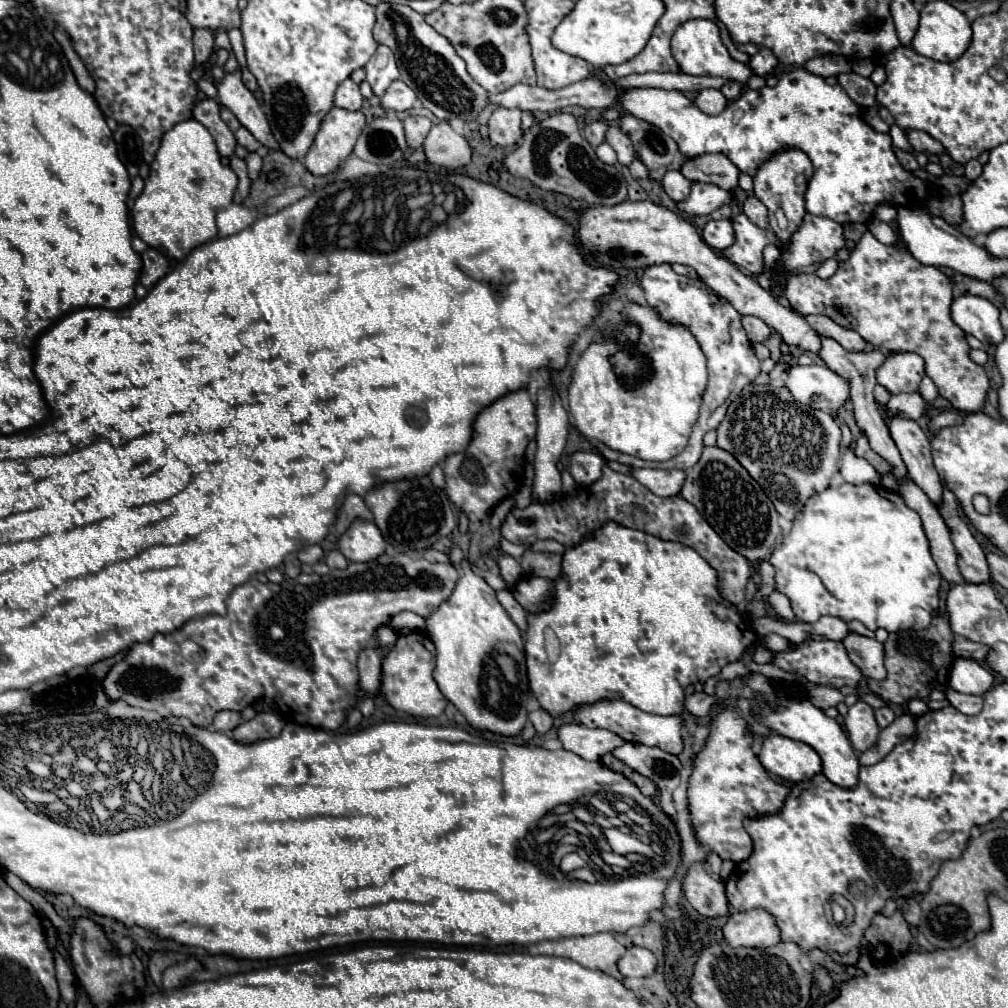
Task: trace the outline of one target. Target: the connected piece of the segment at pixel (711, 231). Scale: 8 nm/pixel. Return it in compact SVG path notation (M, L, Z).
M729 219L709 221L709 223L703 227L703 241L705 241L711 249L715 249L715 251L721 251L721 249L729 247L729 245L735 241L731 221L729 221Z

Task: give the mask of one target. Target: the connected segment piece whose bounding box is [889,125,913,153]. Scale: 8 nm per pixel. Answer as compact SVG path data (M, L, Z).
M891 125L891 131L889 131L889 135L891 135L891 139L893 139L893 143L897 145L897 147L901 147L903 151L913 151L911 149L911 145L909 145L909 141L907 141L907 137L905 137L905 133L903 133L903 129L901 127L897 127L897 125Z

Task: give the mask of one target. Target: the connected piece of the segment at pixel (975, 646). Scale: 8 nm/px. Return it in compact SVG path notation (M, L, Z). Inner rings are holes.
M955 641L953 651L955 651L955 657L969 657L969 659L983 661L983 659L987 659L991 647L987 647L983 643L973 643L973 641Z

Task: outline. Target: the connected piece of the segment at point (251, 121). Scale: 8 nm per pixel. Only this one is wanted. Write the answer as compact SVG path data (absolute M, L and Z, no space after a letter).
M239 71L227 73L225 79L217 83L217 89L219 89L219 103L227 107L261 145L265 145L267 149L279 149L279 143L271 133L271 125L265 113L261 111L253 93L241 83Z

